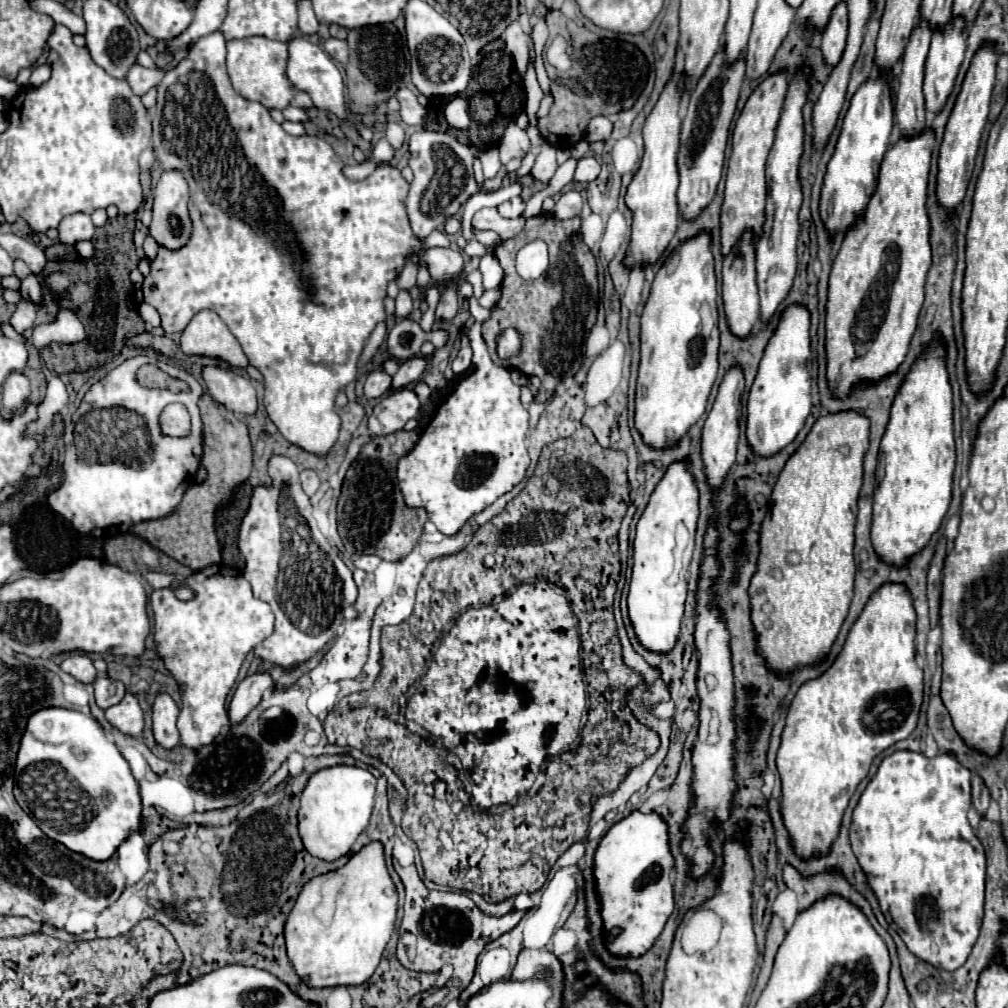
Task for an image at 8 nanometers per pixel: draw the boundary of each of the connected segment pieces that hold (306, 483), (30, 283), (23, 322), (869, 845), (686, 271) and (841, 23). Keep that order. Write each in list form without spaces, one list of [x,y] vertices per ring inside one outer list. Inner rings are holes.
[[[303,471],[301,473],[301,485],[303,485],[303,491],[311,497],[319,489],[321,483],[319,483],[319,477],[315,471]]]
[[[27,277],[23,279],[23,285],[21,285],[21,295],[25,299],[31,299],[35,305],[41,305],[43,301],[43,291],[41,291],[41,285],[35,277]]]
[[[21,301],[17,303],[17,311],[13,313],[9,325],[17,331],[17,333],[23,333],[25,329],[29,329],[35,321],[35,305],[31,301]]]
[[[895,751],[881,761],[853,811],[851,847],[877,901],[887,903],[887,913],[903,931],[899,935],[907,949],[945,971],[955,971],[967,961],[983,919],[985,851],[969,825],[969,807],[971,773],[957,759],[943,759],[943,753],[925,757],[915,751]]]
[[[699,235],[677,247],[663,263],[651,285],[651,295],[641,315],[641,363],[635,391],[635,429],[653,449],[675,447],[679,439],[703,417],[711,387],[717,379],[717,285],[713,271],[711,239]]]
[[[839,3],[839,7],[835,7],[835,11],[831,13],[829,25],[825,27],[821,39],[825,65],[835,67],[843,57],[845,45],[847,45],[847,7],[845,3]]]

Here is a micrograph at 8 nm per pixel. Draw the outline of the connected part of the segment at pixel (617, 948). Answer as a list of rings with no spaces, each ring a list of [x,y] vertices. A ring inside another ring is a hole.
[[[633,811],[615,823],[601,839],[593,857],[593,879],[603,929],[617,929],[609,943],[611,955],[641,957],[651,949],[673,911],[671,869],[673,857],[669,851],[667,825],[655,813]]]

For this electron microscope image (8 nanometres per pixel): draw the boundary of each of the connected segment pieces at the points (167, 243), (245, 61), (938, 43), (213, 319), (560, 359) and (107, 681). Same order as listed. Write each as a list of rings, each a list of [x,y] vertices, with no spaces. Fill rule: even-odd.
[[[163,171],[153,189],[153,223],[149,233],[163,247],[183,247],[191,233],[187,211],[189,185],[181,171]]]
[[[245,37],[245,39],[231,39],[227,41],[227,71],[231,83],[239,95],[251,101],[263,103],[267,109],[285,109],[291,99],[295,97],[295,85],[287,79],[287,47],[289,43],[273,41],[267,37]]]
[[[951,19],[951,23],[943,29],[943,31],[935,31],[933,39],[931,39],[931,49],[927,55],[927,63],[925,63],[925,85],[923,85],[923,93],[925,93],[925,109],[933,115],[941,113],[941,109],[945,107],[953,87],[955,87],[955,77],[959,73],[961,61],[963,61],[963,53],[965,53],[965,21],[963,19]]]
[[[199,311],[185,327],[179,347],[187,355],[209,355],[233,367],[247,367],[247,357],[239,341],[215,311]]]
[[[539,215],[529,219],[525,229],[515,237],[501,241],[495,249],[495,255],[505,271],[501,299],[493,307],[491,319],[483,323],[483,337],[491,349],[493,359],[501,367],[513,367],[525,375],[537,375],[541,379],[541,389],[535,395],[535,403],[545,403],[555,385],[563,375],[575,373],[583,361],[585,337],[595,325],[597,305],[599,305],[599,287],[597,287],[597,265],[595,257],[587,249],[579,233],[581,219],[573,217],[559,221],[551,215]],[[543,239],[549,245],[549,269],[537,281],[525,281],[515,271],[515,253],[529,241]],[[505,329],[517,329],[523,335],[523,347],[519,355],[501,359],[497,355],[497,339]]]
[[[97,677],[93,685],[95,685],[95,699],[101,709],[117,705],[125,695],[125,685],[111,677]]]

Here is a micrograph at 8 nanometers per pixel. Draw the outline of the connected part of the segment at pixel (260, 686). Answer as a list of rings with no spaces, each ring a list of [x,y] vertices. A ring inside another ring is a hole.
[[[267,671],[247,675],[239,683],[239,687],[237,687],[237,691],[235,691],[233,699],[231,699],[231,705],[229,705],[231,723],[241,723],[247,717],[247,713],[253,707],[259,705],[261,697],[263,697],[263,691],[271,689],[271,687],[273,687],[273,679],[271,679],[271,675]]]

